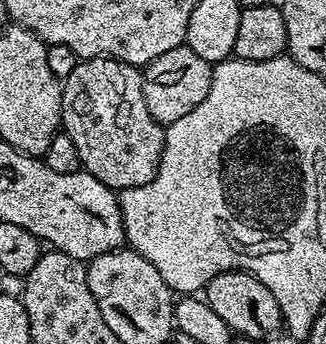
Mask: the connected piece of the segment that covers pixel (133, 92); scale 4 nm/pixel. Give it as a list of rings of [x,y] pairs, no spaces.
[[[107,57],[80,59],[73,72],[62,83],[64,92],[60,122],[63,134],[68,135],[70,141],[74,141],[81,168],[98,177],[102,185],[117,193],[149,183],[158,173],[158,165],[162,161],[165,128],[158,121],[154,121],[154,117],[150,117],[150,109],[146,109],[146,97],[142,93],[143,84],[141,68]]]

